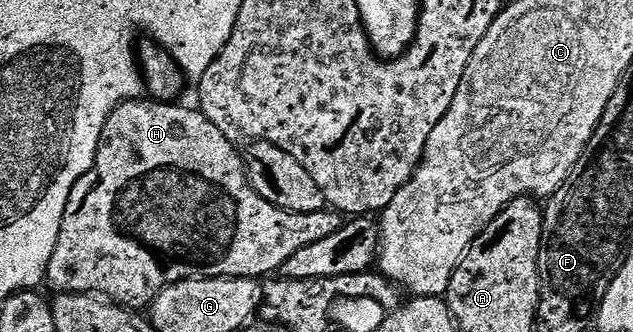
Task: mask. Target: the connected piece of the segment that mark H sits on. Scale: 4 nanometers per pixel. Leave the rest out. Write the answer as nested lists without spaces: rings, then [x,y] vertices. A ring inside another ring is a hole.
[[[141,98],[139,100],[127,100],[124,104],[119,104],[110,114],[110,118],[106,118],[106,126],[100,135],[100,145],[96,151],[96,161],[91,170],[89,170],[80,181],[74,186],[74,190],[70,194],[70,198],[66,202],[66,214],[62,214],[62,230],[58,230],[58,242],[54,246],[54,254],[48,263],[47,283],[56,287],[57,293],[62,292],[95,292],[99,295],[108,297],[109,301],[123,304],[125,308],[133,310],[144,310],[151,305],[157,294],[164,288],[168,288],[171,284],[177,284],[179,280],[190,280],[193,278],[215,278],[218,276],[246,276],[249,278],[268,278],[273,274],[279,273],[280,268],[286,262],[286,258],[292,257],[298,250],[302,250],[302,246],[310,246],[314,242],[319,242],[322,238],[330,238],[330,234],[334,234],[334,230],[338,230],[342,223],[341,213],[335,210],[325,210],[322,212],[287,212],[278,206],[274,206],[270,202],[266,202],[266,198],[262,198],[262,194],[258,194],[258,190],[254,190],[254,186],[248,181],[248,171],[244,169],[244,157],[241,149],[235,148],[231,144],[229,133],[218,130],[218,126],[214,126],[214,122],[210,122],[210,118],[206,118],[204,113],[195,107],[183,108],[180,102],[165,102],[155,98]]]

